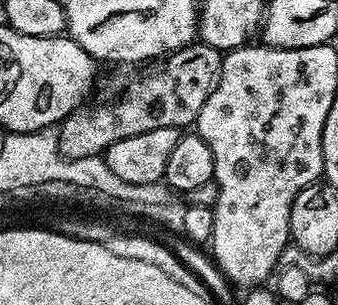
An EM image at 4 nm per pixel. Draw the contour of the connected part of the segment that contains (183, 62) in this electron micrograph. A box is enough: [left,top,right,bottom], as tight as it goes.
[55,43,221,159]

